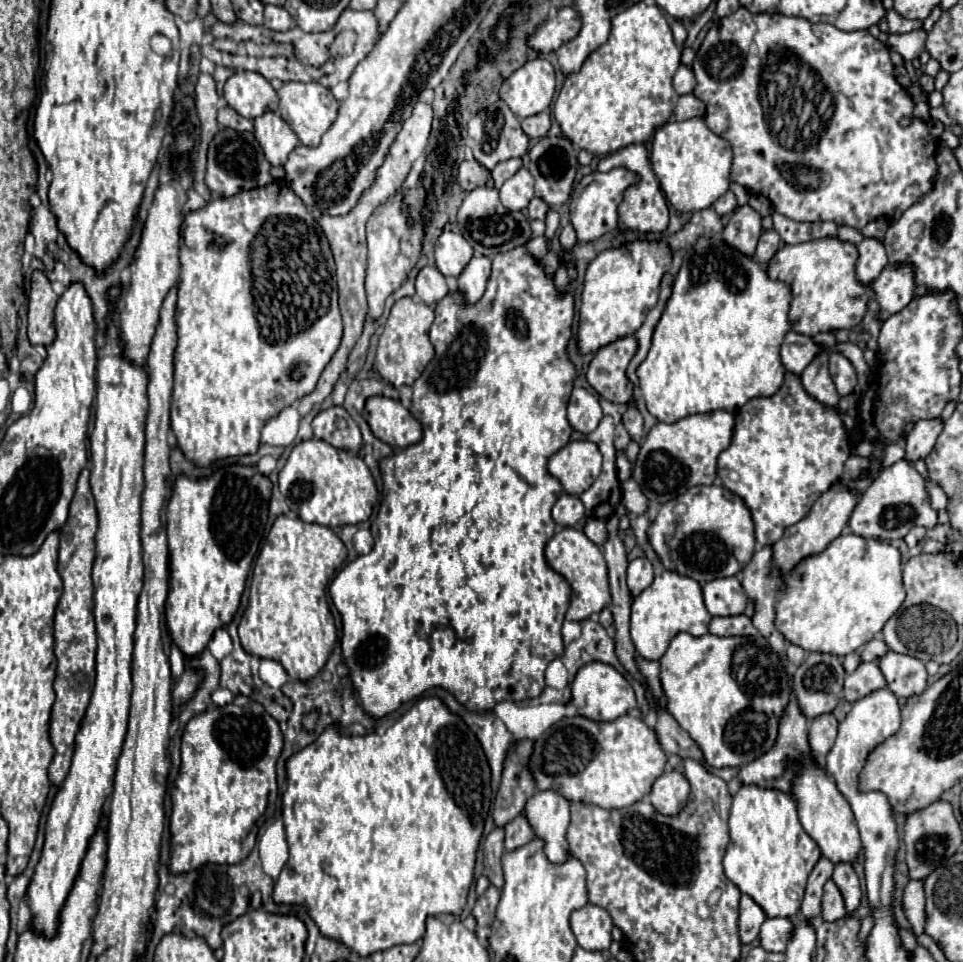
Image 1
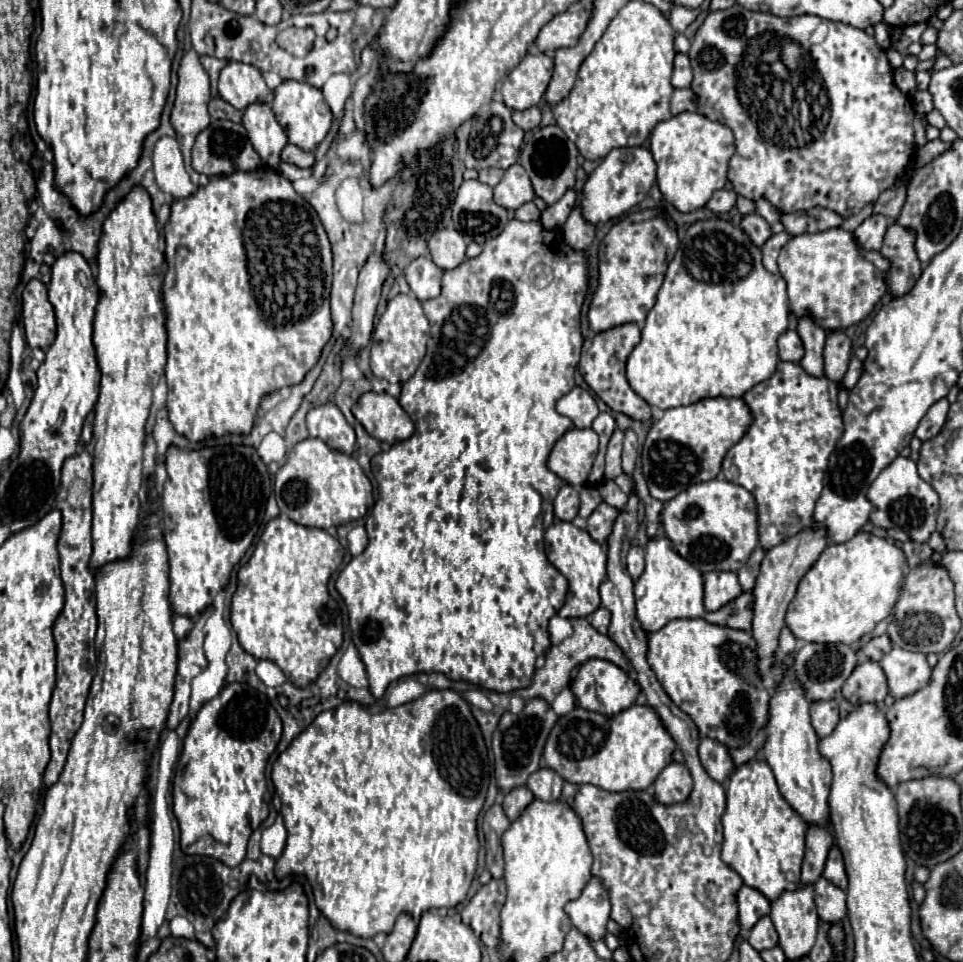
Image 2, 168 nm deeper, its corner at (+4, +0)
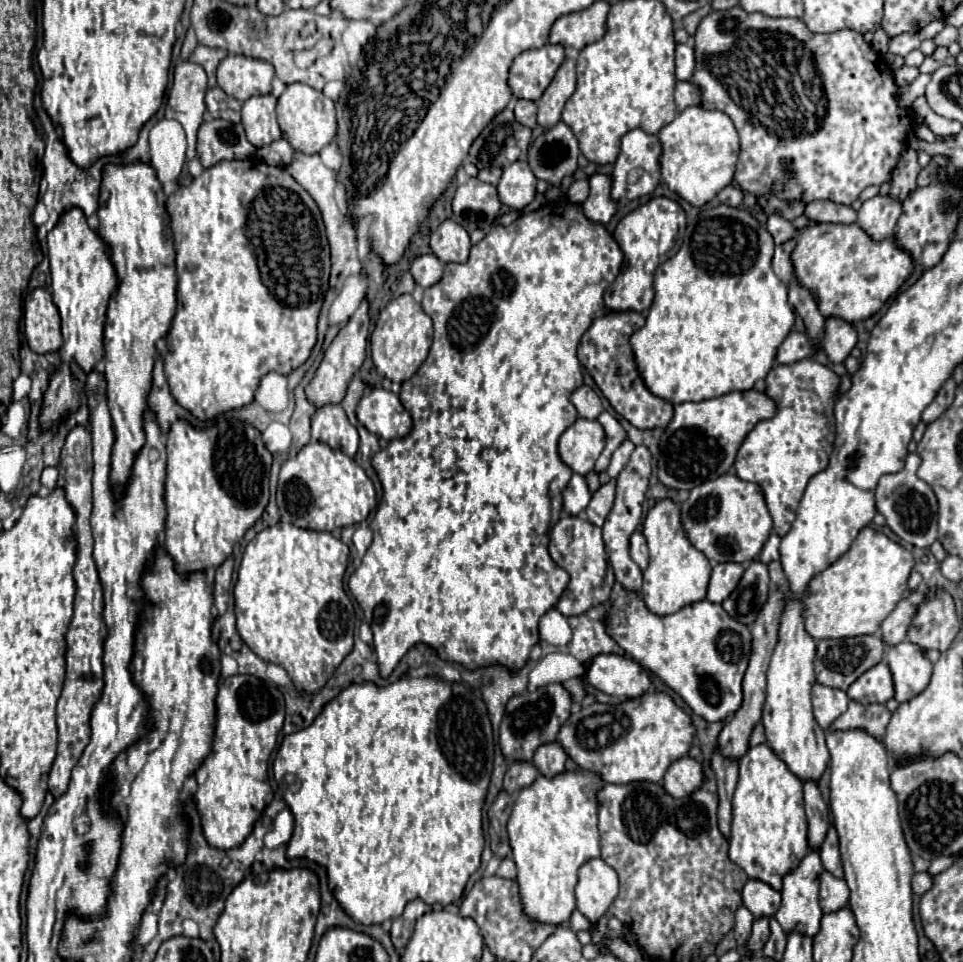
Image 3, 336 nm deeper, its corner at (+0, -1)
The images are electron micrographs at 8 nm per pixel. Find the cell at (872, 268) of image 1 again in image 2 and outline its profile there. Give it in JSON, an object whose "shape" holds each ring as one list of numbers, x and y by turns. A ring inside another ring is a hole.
{"shape":[[873,214,873,216,865,218,863,224,855,230,857,242,865,250,881,250,887,226,889,226,889,218,883,214]]}

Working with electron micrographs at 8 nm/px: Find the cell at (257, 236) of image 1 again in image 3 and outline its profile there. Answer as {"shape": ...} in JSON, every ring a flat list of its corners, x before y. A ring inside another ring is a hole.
{"shape":[[245,159,245,161,221,161,203,171,201,177,193,179,191,185,179,187,167,199,167,213,171,219,171,231,177,251,177,313,173,317,171,331,167,333,167,357,165,357,165,377,171,389,173,399,185,407,193,417,201,423,215,419,233,409,247,407,255,399,255,391,261,383,261,377,275,371,279,375,289,375,293,369,301,367,315,343,317,343,317,321,321,315,323,299,329,287,329,241,325,237,325,225,321,213,311,199,311,195,281,167,265,165,261,159]]}

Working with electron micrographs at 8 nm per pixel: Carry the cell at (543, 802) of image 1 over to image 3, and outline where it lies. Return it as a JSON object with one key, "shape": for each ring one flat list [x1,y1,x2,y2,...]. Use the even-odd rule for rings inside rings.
{"shape":[[555,741,549,745,541,745,533,757,533,765,537,765,537,771,543,777,557,777,559,773,563,773,565,761,567,761,567,755]]}

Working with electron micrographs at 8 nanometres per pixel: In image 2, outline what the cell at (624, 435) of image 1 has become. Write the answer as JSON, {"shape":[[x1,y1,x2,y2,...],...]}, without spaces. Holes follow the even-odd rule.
{"shape":[[615,430,609,446,607,446,607,466,605,466,605,478,617,478,621,470,621,444,623,444,623,432]]}

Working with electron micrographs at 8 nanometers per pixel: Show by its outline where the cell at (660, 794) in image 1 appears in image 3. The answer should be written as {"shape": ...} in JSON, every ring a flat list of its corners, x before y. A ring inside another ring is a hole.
{"shape":[[691,757,677,759,663,777,663,787,671,797,685,797,697,791,703,783,701,763]]}

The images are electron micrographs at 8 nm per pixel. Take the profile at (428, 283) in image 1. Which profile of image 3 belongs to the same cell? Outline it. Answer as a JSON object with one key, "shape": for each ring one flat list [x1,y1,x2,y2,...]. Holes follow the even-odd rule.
{"shape":[[419,255,411,263,409,271,411,271,415,283,421,285,423,289,427,289,427,287,437,285,437,281,441,281,443,269,445,269,445,265,441,261,437,261,437,257,433,257,433,255]]}

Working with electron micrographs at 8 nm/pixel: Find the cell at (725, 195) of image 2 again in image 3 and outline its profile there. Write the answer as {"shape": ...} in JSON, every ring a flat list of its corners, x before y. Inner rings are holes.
{"shape":[[727,185,723,191,719,191,717,201,719,201,721,205,739,207,739,205,741,205,741,201,743,201,743,193,741,193,741,189,739,189,739,187,735,187,735,185]]}

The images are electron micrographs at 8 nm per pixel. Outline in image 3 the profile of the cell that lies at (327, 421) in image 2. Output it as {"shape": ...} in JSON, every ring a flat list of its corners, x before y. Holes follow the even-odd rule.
{"shape":[[325,405,325,409,315,411,311,417,313,439,327,443,333,449,341,449,345,455,353,457,359,447,359,433,345,417,341,405]]}

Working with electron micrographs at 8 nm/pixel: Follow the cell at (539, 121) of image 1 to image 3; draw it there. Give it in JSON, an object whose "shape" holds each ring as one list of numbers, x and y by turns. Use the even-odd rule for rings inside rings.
{"shape":[[517,99,517,105,515,105,515,119,533,129,537,127,537,105,533,101,525,101,525,99]]}

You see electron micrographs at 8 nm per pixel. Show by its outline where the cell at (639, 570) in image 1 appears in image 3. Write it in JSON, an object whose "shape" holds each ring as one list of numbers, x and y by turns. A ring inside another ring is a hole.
{"shape":[[635,531,631,537,631,559,639,565,639,569,643,571,649,563,649,553,647,553,647,543,645,537,641,535,641,531]]}

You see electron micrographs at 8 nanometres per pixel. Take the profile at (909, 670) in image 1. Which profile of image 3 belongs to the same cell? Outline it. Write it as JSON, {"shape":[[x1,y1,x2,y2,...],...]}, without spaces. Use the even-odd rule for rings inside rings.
{"shape":[[901,641,887,649,885,661,893,675,895,699,899,703,913,699,931,681,933,663,925,657,925,651,909,641]]}

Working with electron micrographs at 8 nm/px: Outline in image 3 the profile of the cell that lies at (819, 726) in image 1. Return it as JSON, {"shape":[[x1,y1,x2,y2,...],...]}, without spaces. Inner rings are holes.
{"shape":[[819,683,813,685,811,691,811,699,813,699,813,713,817,723,821,725,823,731,831,729,831,723,845,713,849,697,845,691,841,689,831,689,831,687,823,687]]}

